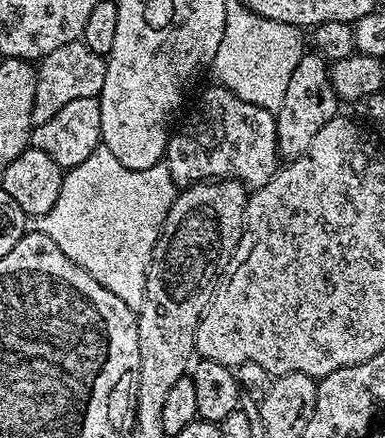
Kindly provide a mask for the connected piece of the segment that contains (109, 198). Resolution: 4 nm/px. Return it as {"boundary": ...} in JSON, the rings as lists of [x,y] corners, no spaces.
{"boundary":[[[100,148],[96,150],[92,161],[72,166],[64,173],[57,204],[53,204],[51,211],[38,219],[38,229],[48,234],[53,244],[57,244],[57,248],[69,256],[69,260],[73,260],[82,270],[90,272],[93,280],[113,292],[113,296],[125,300],[129,309],[136,312],[143,309],[143,299],[147,297],[147,275],[152,269],[153,255],[160,245],[167,213],[171,211],[177,193],[174,182],[151,182],[151,177],[152,171],[130,170],[121,165],[113,152]]]}

